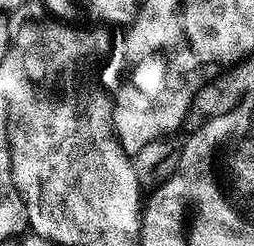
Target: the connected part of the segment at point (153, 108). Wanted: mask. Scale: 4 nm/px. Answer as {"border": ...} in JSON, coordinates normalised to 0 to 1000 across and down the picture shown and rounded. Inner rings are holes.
{"border":[[[693,305],[677,337],[630,329],[622,386],[598,386],[598,394],[516,386],[492,407],[488,427],[437,431],[433,476],[461,593],[496,630],[520,638],[535,622],[551,622],[551,606],[567,606],[567,589],[583,589],[583,573],[681,553],[689,545],[681,533],[701,512],[713,520],[728,504],[724,443],[744,443],[740,411],[764,411],[780,370],[807,346],[803,305]]]}

